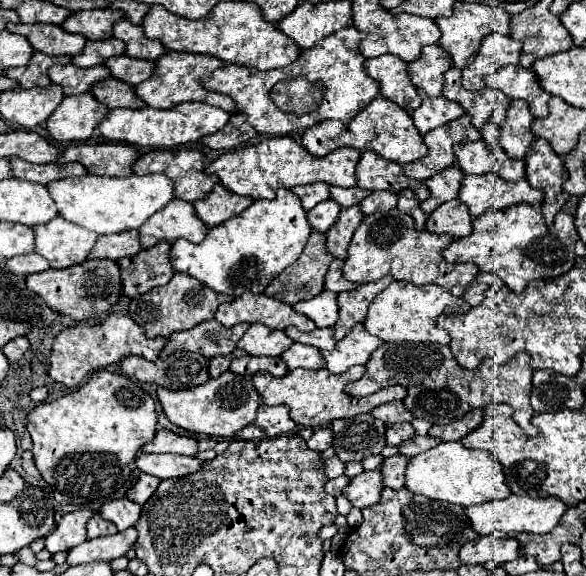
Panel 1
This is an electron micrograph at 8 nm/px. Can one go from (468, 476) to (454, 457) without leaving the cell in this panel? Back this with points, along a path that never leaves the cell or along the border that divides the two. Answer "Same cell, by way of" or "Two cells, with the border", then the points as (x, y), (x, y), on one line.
Same cell, by way of (463, 468)

